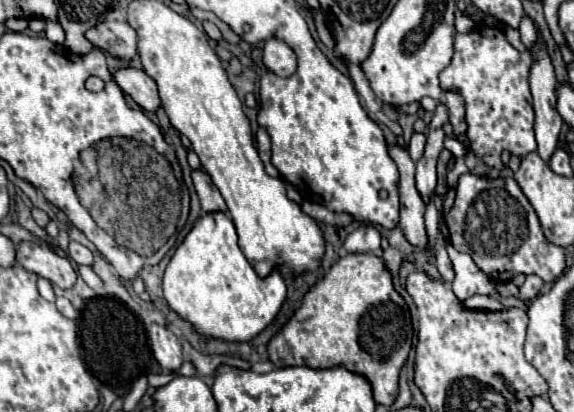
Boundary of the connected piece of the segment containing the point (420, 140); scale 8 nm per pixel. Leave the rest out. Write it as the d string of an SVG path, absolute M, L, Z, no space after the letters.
M414 132L412 138L410 138L410 144L408 144L408 146L410 146L410 158L412 158L412 160L422 158L422 150L426 148L426 136Z

